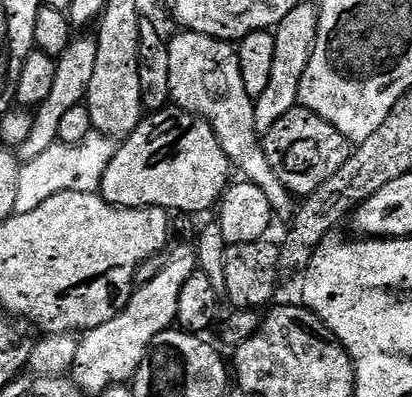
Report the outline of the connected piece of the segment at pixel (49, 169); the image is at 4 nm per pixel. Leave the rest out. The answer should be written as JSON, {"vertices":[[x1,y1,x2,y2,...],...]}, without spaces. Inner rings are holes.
{"vertices":[[92,131,80,143,56,143,48,147,44,155,36,155,36,159,25,162,20,168,20,192,16,195,16,213,36,211,36,207,40,207,44,199,52,199,52,195,60,195,64,191,98,193,102,186,102,176,115,148,115,142,111,138]]}

